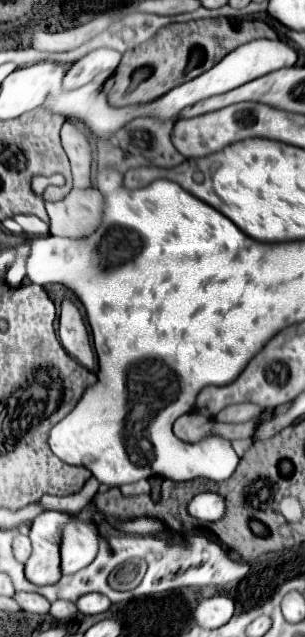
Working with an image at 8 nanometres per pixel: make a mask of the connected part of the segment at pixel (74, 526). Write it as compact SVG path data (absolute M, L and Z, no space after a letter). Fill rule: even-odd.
M73 519L63 527L61 539L61 567L63 575L77 573L87 567L99 549L99 527L95 521Z

